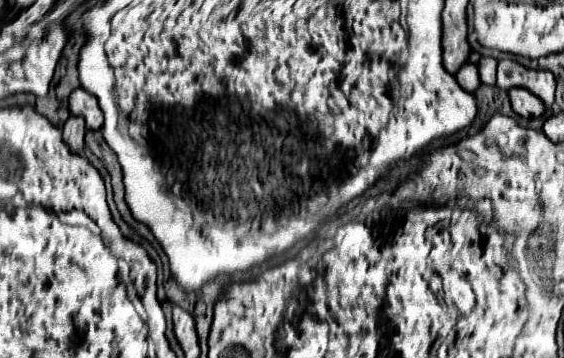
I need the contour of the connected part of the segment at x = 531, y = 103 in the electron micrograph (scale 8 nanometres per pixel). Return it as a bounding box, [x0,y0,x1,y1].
[509,89,545,119]

